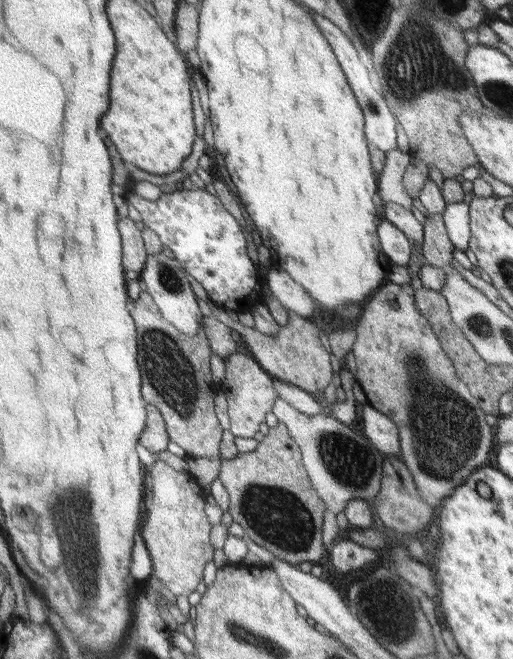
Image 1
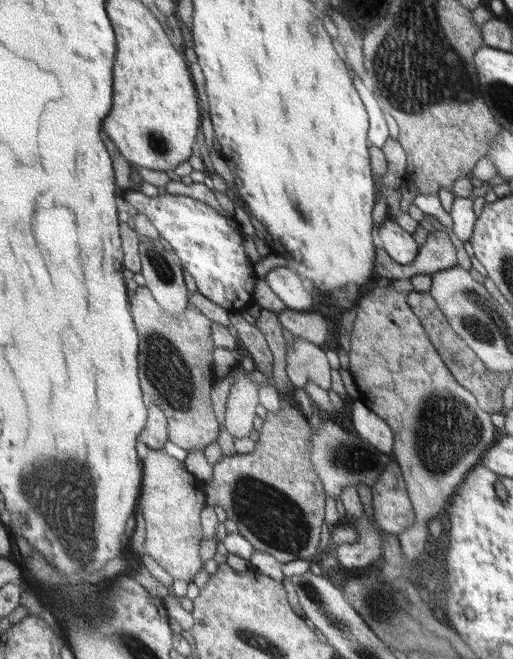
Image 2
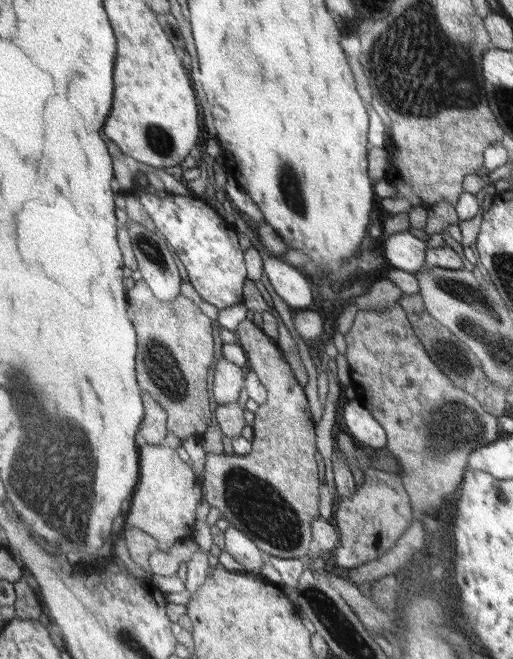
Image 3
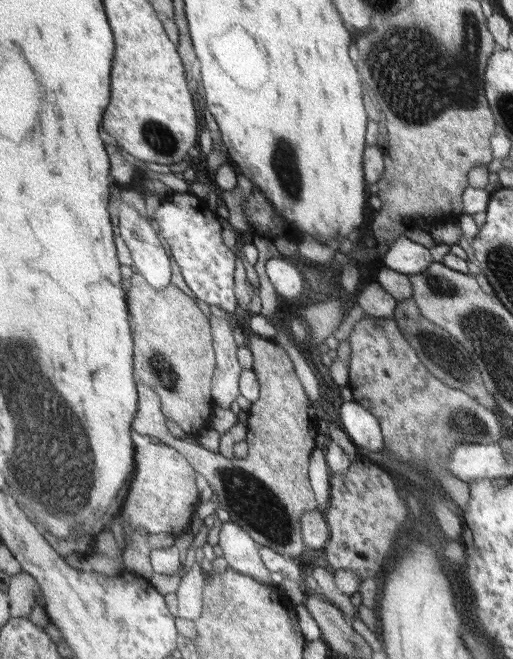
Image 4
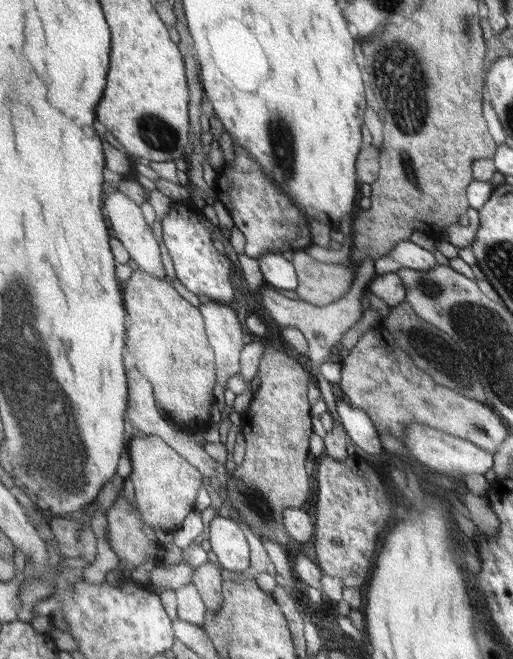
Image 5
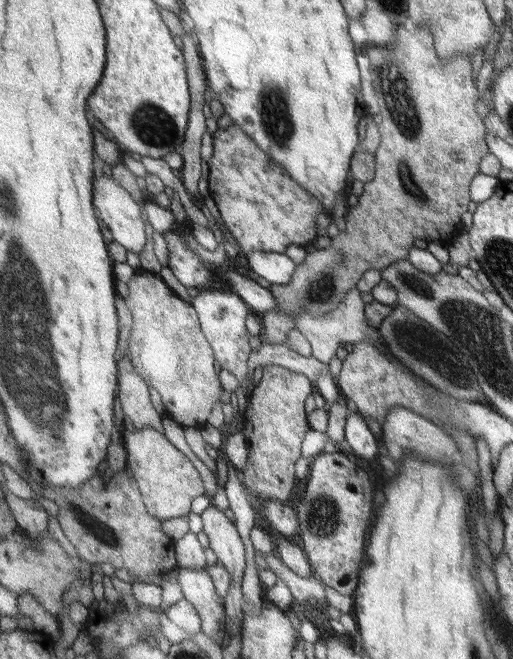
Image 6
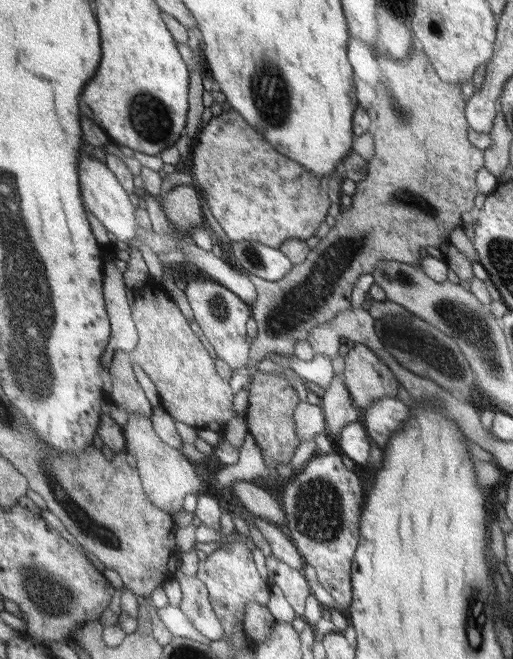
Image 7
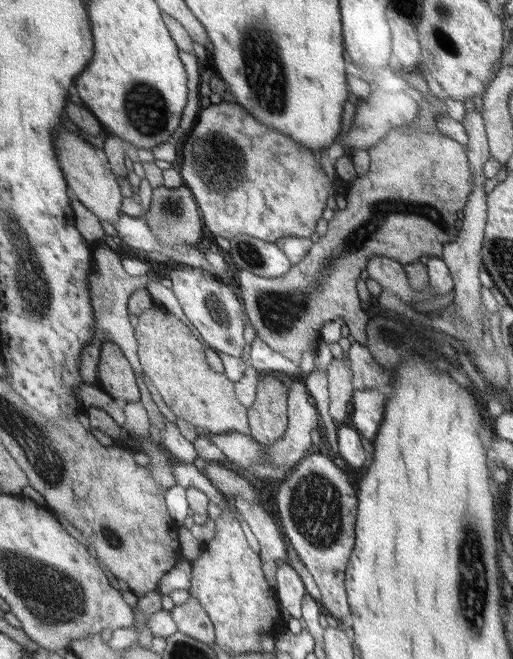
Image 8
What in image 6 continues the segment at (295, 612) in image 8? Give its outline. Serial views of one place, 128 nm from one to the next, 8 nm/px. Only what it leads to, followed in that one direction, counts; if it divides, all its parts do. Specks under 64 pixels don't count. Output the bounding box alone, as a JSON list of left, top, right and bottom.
[262,554,325,605]

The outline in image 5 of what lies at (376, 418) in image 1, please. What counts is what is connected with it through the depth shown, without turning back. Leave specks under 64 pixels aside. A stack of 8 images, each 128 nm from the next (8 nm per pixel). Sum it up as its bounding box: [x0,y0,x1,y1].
[334,400,381,454]

